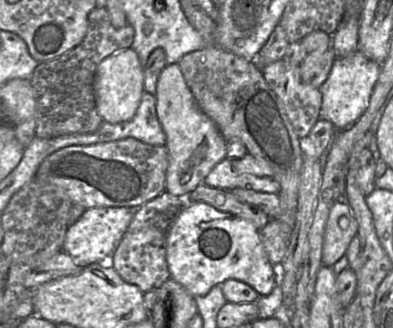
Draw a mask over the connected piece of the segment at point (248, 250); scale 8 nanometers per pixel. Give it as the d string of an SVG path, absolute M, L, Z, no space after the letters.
M204 202L186 203L172 221L166 238L166 261L170 277L192 296L203 296L227 279L235 279L251 286L260 296L271 293L276 285L273 264L261 243L259 229L241 217L221 212Z

